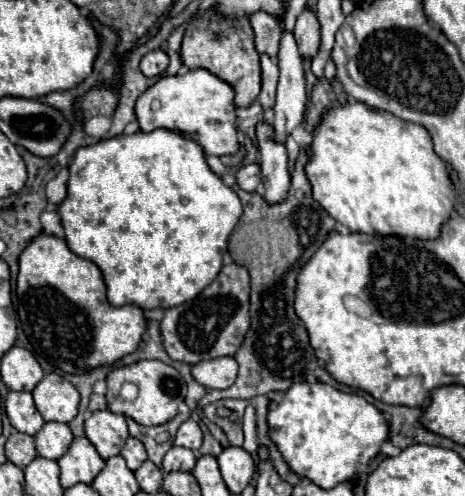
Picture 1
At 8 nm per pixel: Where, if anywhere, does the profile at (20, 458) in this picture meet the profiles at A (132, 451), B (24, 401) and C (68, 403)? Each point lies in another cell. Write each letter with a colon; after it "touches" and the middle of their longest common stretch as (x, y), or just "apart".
A: apart
B: touches (23, 432)
C: apart

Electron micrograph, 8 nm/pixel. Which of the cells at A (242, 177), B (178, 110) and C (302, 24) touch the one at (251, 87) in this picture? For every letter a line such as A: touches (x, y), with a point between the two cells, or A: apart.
A: apart
B: touches (219, 79)
C: apart

